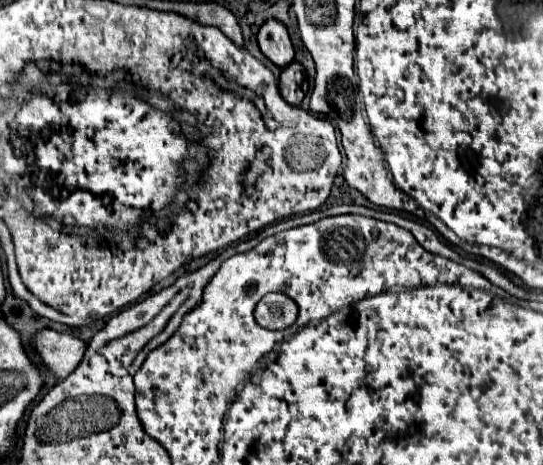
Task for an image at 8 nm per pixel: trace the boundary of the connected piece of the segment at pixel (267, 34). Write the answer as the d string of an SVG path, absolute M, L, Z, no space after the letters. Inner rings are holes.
M266 19L258 31L258 45L262 53L276 65L284 67L294 59L294 47L288 29L278 19Z

